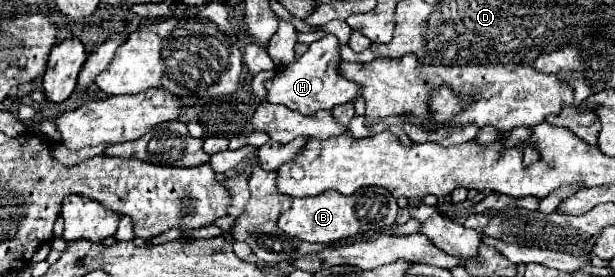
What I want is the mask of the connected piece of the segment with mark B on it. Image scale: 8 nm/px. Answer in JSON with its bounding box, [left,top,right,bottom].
[277,187,397,243]

